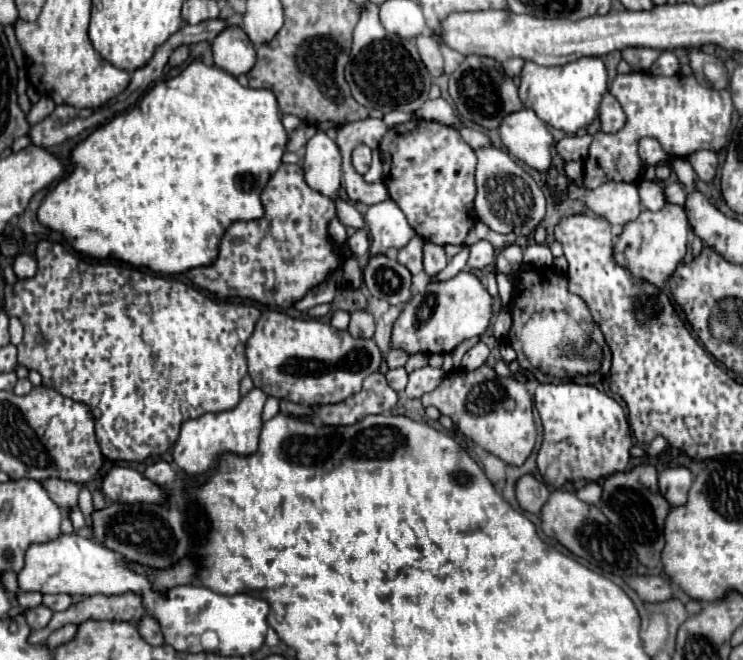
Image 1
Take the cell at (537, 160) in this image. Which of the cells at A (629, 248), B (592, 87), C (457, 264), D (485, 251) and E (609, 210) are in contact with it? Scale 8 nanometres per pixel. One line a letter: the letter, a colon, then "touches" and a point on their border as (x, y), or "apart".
A: apart
B: touches (537, 115)
C: apart
D: apart
E: apart

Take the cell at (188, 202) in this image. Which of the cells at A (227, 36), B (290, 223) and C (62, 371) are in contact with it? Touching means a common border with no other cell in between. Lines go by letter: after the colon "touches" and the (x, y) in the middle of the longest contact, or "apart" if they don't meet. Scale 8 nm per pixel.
A: touches (226, 71)
B: touches (241, 220)
C: touches (114, 261)

